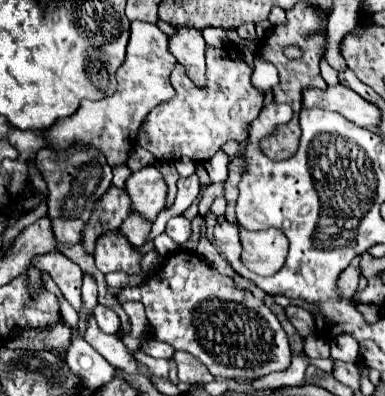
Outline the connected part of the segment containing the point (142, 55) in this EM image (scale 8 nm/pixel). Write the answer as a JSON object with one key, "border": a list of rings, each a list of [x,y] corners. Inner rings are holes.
{"border":[[[133,22],[127,46],[127,60],[117,72],[117,92],[99,102],[83,100],[73,116],[57,120],[51,128],[43,130],[49,148],[53,148],[55,152],[63,152],[73,144],[81,144],[103,152],[111,168],[125,164],[129,158],[129,144],[135,144],[139,126],[149,110],[175,96],[175,88],[169,82],[175,66],[177,58],[169,52],[169,36],[163,34],[157,24]],[[111,100],[117,102],[111,106]]]}

